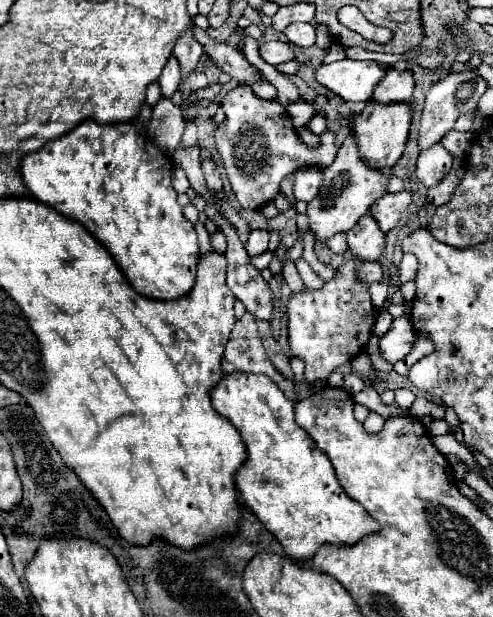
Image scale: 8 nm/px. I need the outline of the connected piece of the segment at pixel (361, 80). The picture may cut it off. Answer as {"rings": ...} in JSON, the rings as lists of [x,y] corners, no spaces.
{"rings":[[[344,58],[332,64],[320,64],[316,70],[316,80],[344,100],[366,102],[380,78],[384,78],[386,70],[388,68],[378,62]]]}

